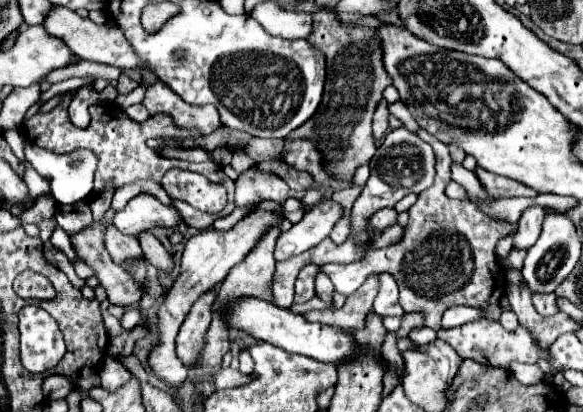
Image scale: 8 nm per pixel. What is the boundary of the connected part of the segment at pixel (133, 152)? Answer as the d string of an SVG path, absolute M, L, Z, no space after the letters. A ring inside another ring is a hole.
M67 93L64 99L48 114L34 114L26 124L24 124L24 134L28 140L32 140L34 144L56 152L56 154L70 154L76 148L86 148L86 150L94 150L94 156L98 158L98 168L96 168L96 194L100 192L100 188L104 186L104 182L114 180L116 186L122 186L126 182L134 182L140 178L154 178L160 180L168 170L172 168L180 168L180 170L190 170L190 172L200 172L202 176L206 176L210 182L222 184L228 190L228 208L224 208L224 216L230 214L234 210L234 182L224 174L224 170L220 166L216 166L214 162L200 162L200 164L190 164L190 162L182 162L182 160L166 160L160 158L156 154L156 150L150 150L146 146L146 140L152 136L162 136L166 140L166 146L176 146L176 142L172 142L170 138L186 138L186 136L194 136L198 138L196 130L178 130L178 126L174 126L174 122L170 122L170 118L158 114L154 118L148 118L146 122L138 124L132 122L126 112L122 108L116 108L114 104L96 104L90 106L90 114L92 114L92 122L88 128L76 128L70 118L68 118L68 104L72 100L74 94Z

